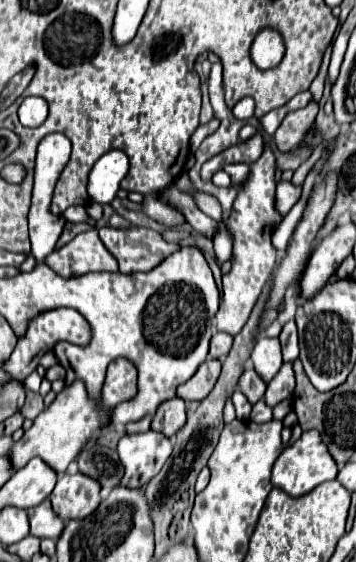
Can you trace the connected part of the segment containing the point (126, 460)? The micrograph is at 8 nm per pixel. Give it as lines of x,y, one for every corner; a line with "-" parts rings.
149,429
145,433
121,437
117,451
125,467
119,485
129,489
143,489
171,457
173,445
165,435

